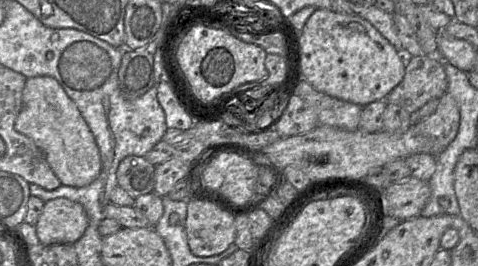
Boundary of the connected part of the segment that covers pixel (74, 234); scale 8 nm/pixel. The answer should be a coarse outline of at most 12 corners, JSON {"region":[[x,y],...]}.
{"region":[[45,202],[41,244],[74,244],[88,224],[80,203]]}

